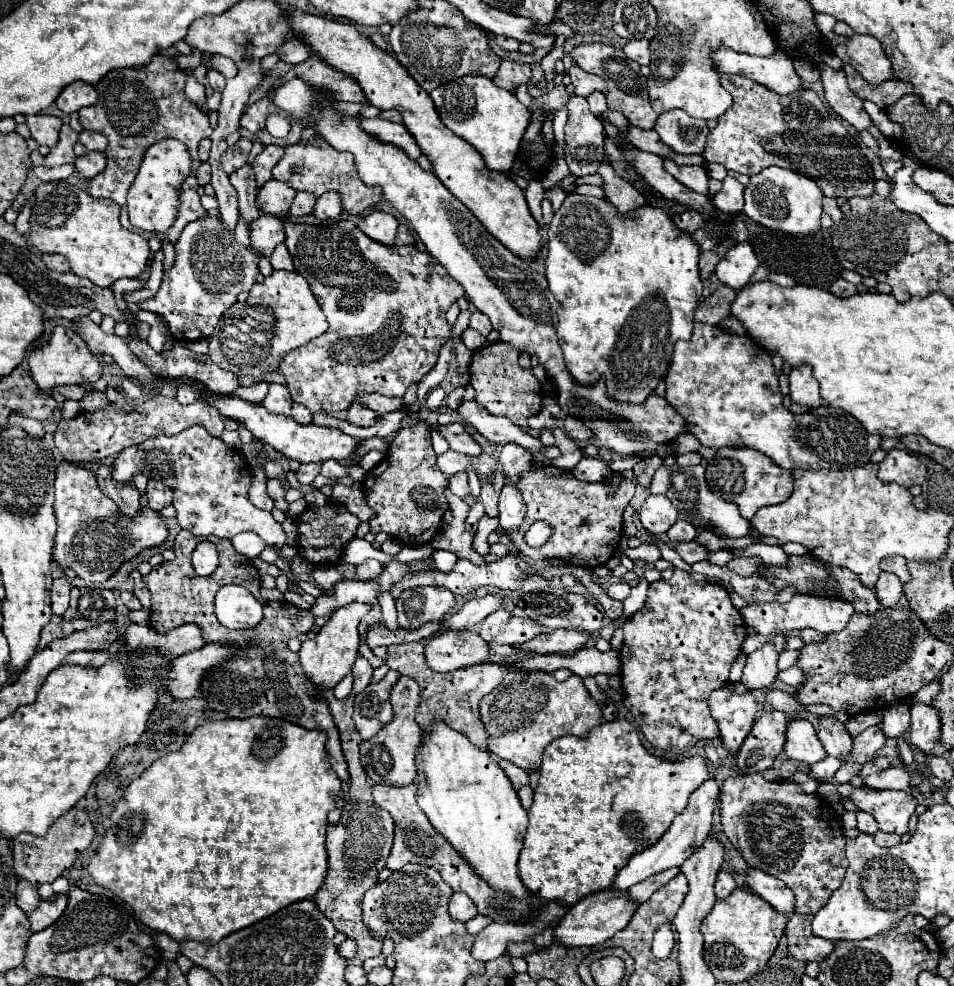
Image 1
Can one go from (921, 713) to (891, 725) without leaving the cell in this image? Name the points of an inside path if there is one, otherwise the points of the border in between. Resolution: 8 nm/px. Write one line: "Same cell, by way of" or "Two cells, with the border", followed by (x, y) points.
Two cells, with the border (906, 736), (911, 724), (910, 705)

